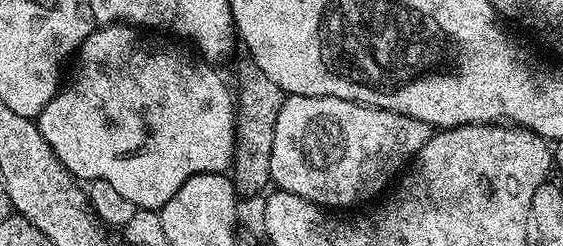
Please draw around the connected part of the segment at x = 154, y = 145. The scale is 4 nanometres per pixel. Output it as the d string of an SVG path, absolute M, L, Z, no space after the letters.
M114 25L112 27L100 27L95 33L91 33L81 43L76 52L77 68L73 71L73 80L58 90L57 95L37 116L35 122L47 145L55 153L55 157L65 168L78 180L88 181L90 179L102 179L111 181L111 186L123 193L131 205L135 205L142 211L160 211L179 193L179 189L191 177L196 175L220 175L228 172L233 166L233 146L235 145L235 129L237 120L235 118L235 95L227 84L221 80L221 75L216 71L216 66L210 65L206 60L196 54L188 55L185 51L137 51L138 32L129 25Z

